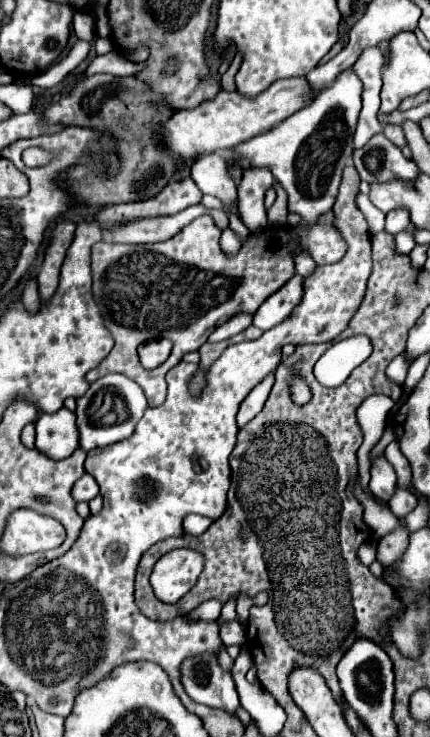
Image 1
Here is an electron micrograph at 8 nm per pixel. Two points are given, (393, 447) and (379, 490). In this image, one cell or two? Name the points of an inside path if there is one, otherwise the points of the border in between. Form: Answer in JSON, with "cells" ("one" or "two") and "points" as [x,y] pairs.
{"cells":"two","points":[[384,455],[385,458],[393,465],[393,468],[395,469],[397,475],[397,487]]}

